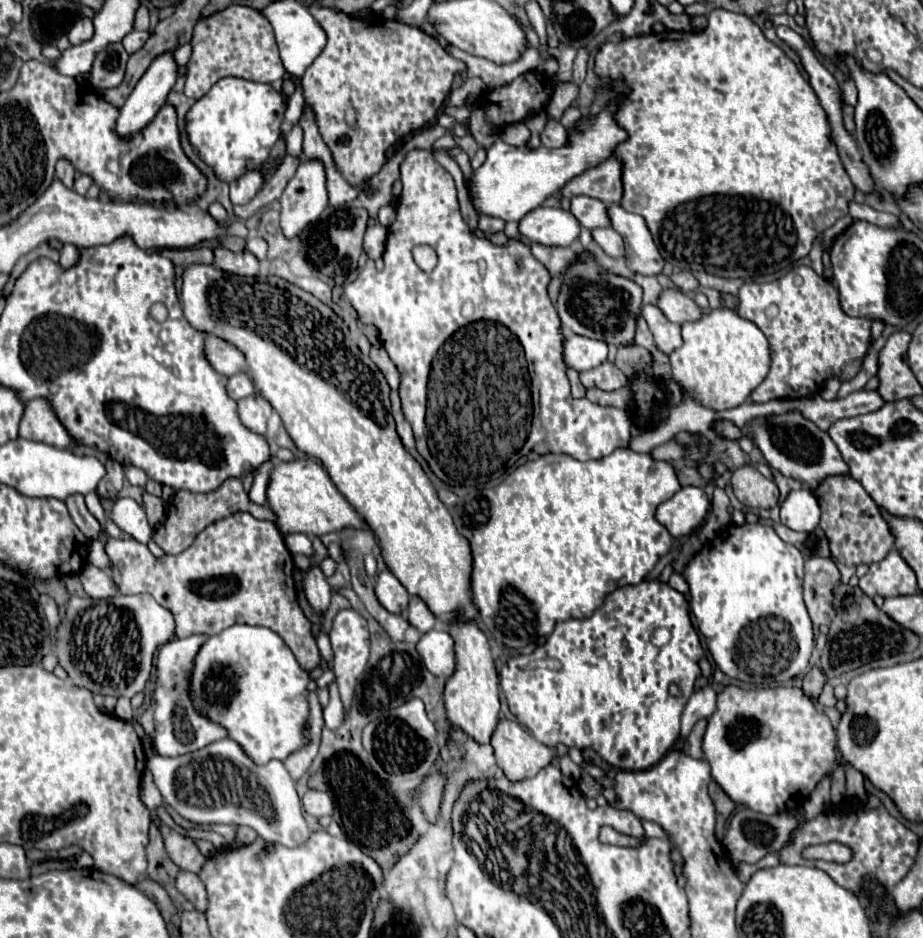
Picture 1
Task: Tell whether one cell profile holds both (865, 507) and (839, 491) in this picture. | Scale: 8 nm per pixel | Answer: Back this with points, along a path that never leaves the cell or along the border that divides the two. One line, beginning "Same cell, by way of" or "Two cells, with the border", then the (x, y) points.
Same cell, by way of (861, 492)

